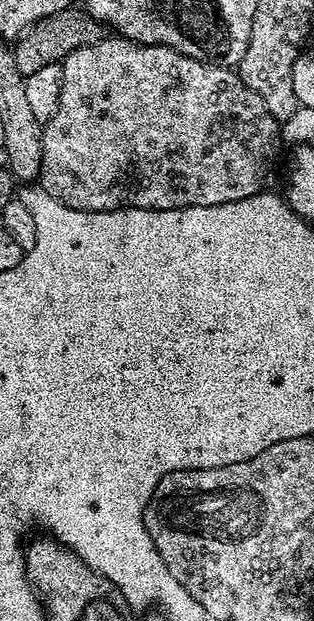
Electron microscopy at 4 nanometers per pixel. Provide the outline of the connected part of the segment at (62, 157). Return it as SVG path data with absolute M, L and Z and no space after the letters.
M106 37L100 39L95 45L75 49L63 60L59 70L61 92L57 94L55 106L52 108L53 116L50 117L49 123L47 119L41 133L43 161L39 185L60 203L80 211L120 211L127 207L170 211L180 207L206 207L223 205L231 201L243 201L266 190L265 182L268 181L269 174L277 163L277 154L281 151L283 131L279 126L279 120L271 117L263 97L259 97L259 93L252 91L236 70L192 59L170 47L155 47L152 43L134 43L131 39L120 37Z

